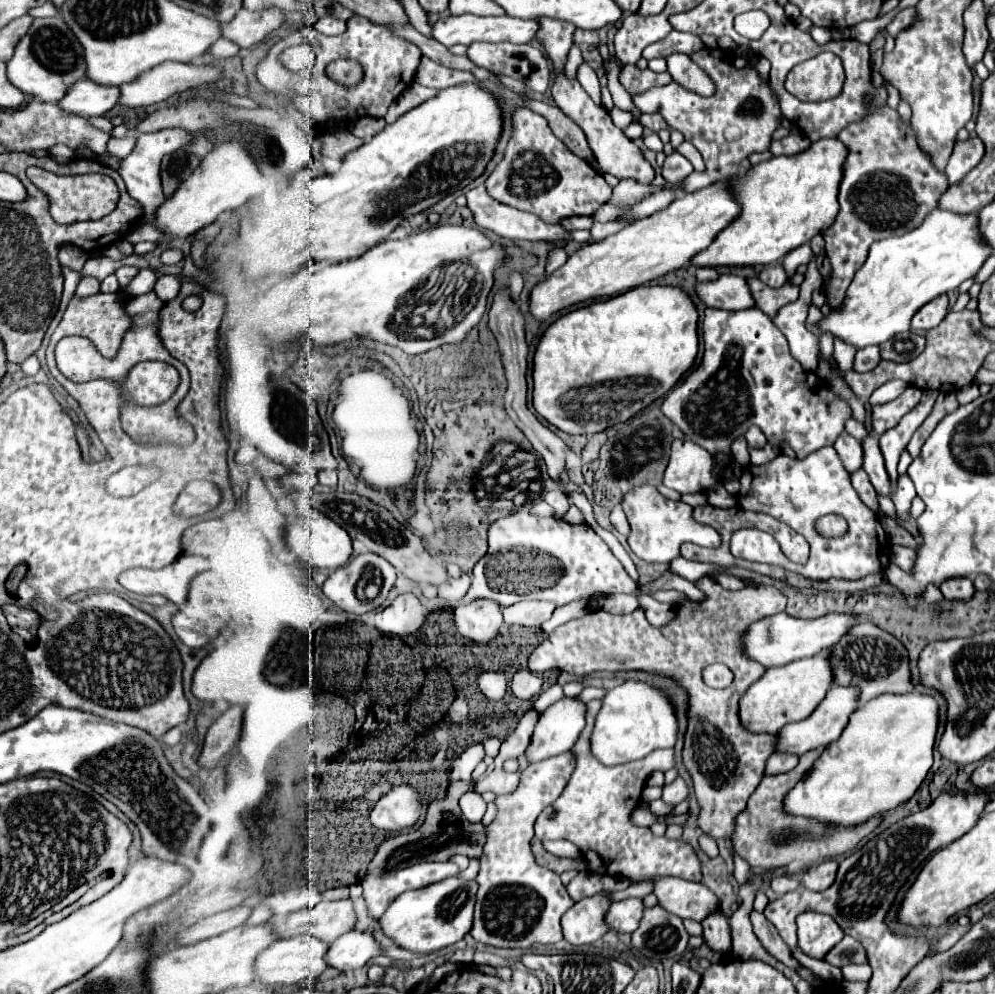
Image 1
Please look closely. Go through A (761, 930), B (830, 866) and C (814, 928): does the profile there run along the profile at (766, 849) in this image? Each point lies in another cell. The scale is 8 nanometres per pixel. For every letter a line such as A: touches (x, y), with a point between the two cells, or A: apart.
A: apart
B: touches (818, 861)
C: apart

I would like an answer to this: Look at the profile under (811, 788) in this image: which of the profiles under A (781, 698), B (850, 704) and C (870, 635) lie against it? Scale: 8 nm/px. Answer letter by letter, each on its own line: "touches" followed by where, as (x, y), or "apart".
A: apart
B: touches (843, 728)
C: touches (885, 693)

